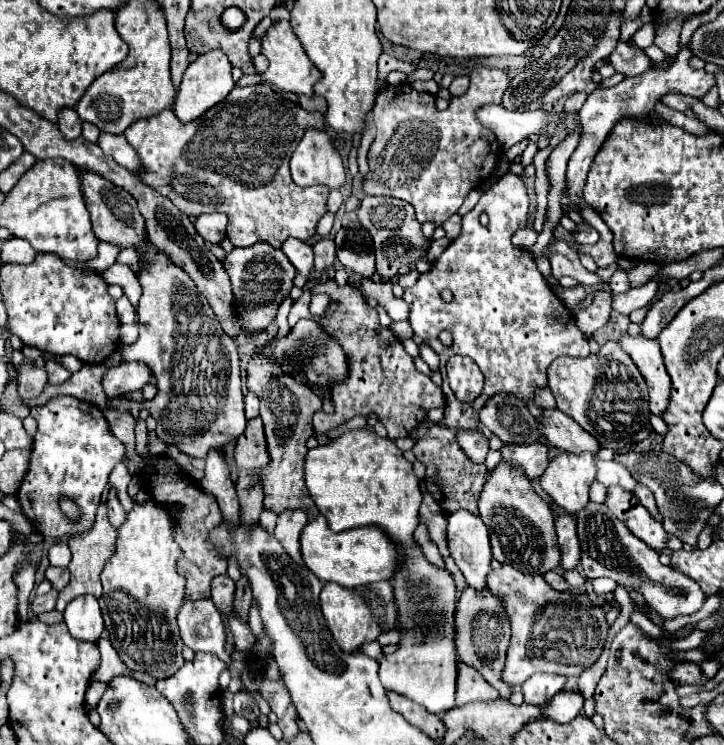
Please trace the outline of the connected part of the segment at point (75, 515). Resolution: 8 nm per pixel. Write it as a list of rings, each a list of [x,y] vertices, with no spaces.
[[[61,497],[59,499],[59,507],[61,507],[61,511],[67,515],[67,517],[71,517],[71,519],[79,519],[79,507],[77,507],[77,503],[73,501],[73,499],[69,499],[69,497]]]

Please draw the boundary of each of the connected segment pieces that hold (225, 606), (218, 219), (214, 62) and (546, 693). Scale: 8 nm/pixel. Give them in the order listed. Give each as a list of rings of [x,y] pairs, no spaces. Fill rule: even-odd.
[[[217,575],[211,583],[211,601],[225,617],[231,617],[233,597],[235,597],[235,583],[227,575]]]
[[[209,213],[209,215],[199,215],[197,221],[195,221],[195,229],[197,233],[213,243],[213,245],[219,245],[221,239],[225,237],[225,227],[227,227],[227,215],[223,213]]]
[[[221,51],[203,53],[185,71],[181,87],[179,87],[179,93],[177,93],[177,99],[175,99],[175,105],[173,105],[173,113],[183,123],[199,119],[207,109],[211,109],[217,103],[221,103],[229,95],[229,91],[233,87],[235,87],[235,81],[231,77],[231,63],[229,63],[229,59]]]
[[[535,673],[531,675],[525,683],[523,683],[523,693],[525,693],[525,701],[531,705],[541,705],[547,699],[551,699],[551,695],[555,695],[557,691],[561,691],[567,683],[567,677],[561,675],[547,675],[547,673]]]

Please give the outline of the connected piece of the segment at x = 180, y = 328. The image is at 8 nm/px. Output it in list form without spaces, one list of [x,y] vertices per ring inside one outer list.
[[[149,239],[135,247],[139,253],[141,269],[137,273],[139,283],[143,287],[143,295],[137,305],[137,319],[139,319],[139,337],[131,345],[121,345],[121,361],[133,361],[139,357],[157,379],[157,397],[149,403],[145,401],[143,407],[151,411],[157,419],[157,435],[167,441],[169,445],[179,447],[181,453],[189,457],[205,457],[211,447],[225,447],[227,443],[235,441],[245,431],[245,413],[243,413],[243,391],[241,391],[241,367],[235,341],[219,327],[211,305],[203,295],[197,291],[193,279],[185,273],[183,267],[175,265],[171,257],[159,251]]]

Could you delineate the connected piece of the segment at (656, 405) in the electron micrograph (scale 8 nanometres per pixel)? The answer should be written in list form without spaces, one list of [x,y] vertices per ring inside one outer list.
[[[621,335],[619,339],[623,351],[633,359],[641,375],[645,377],[645,383],[649,387],[649,407],[651,413],[661,415],[667,407],[669,391],[671,391],[671,379],[665,371],[665,363],[659,351],[657,339],[647,339],[643,335],[631,337],[631,335]]]

